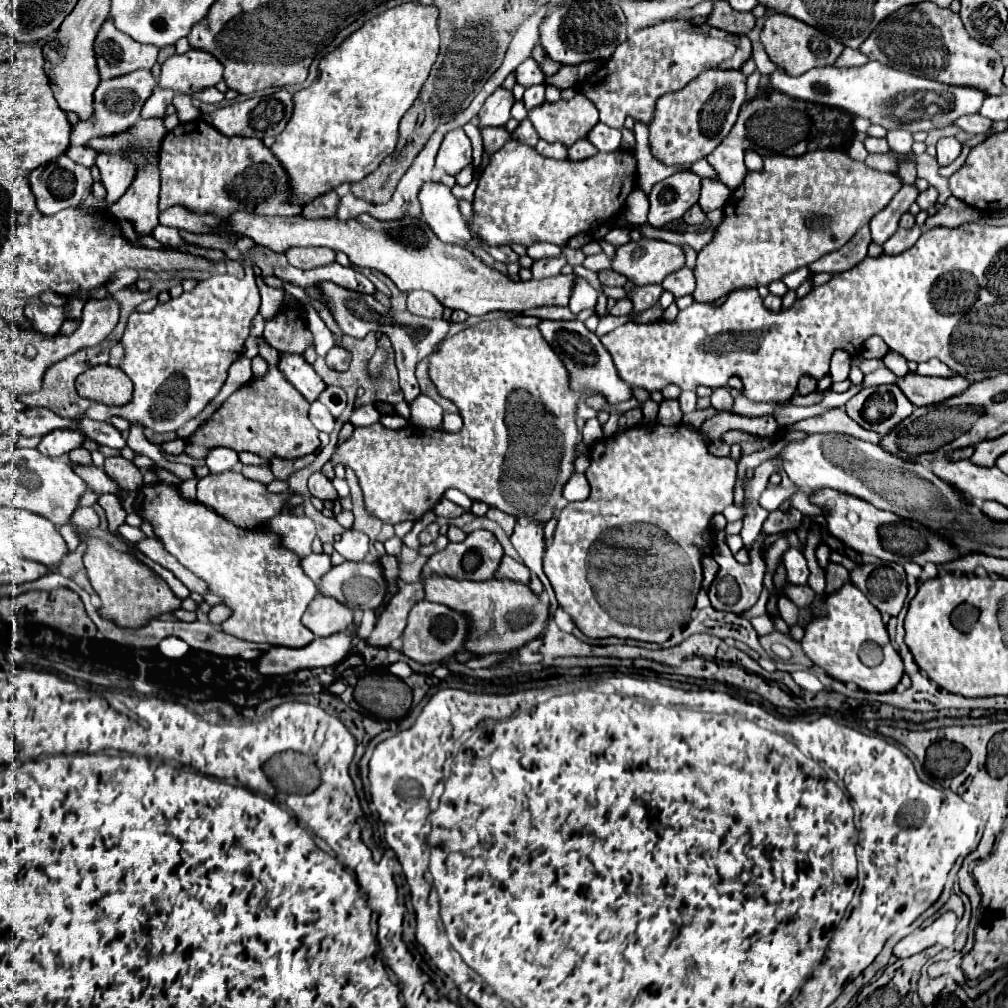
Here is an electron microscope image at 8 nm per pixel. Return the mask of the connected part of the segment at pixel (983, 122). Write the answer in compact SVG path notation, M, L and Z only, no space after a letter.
M968 114L968 116L960 116L958 120L954 120L954 126L970 134L982 134L990 130L992 122L988 118L982 118L980 114Z

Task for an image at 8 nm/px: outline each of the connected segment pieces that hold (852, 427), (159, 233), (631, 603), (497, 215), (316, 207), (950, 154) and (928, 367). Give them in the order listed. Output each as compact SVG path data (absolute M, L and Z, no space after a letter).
M834 408L834 410L828 410L826 414L806 418L802 422L788 426L788 428L790 430L802 430L802 432L844 432L850 436L862 436L862 440L868 440L872 444L878 444L878 440L882 438L880 434L874 434L874 432L860 428L856 422L852 422L846 416L846 412L842 408Z
M158 224L158 226L154 228L152 236L154 236L158 242L162 242L162 244L166 244L166 246L172 246L172 248L178 248L178 246L184 244L182 238L180 238L180 234L178 234L178 230L168 228L168 226L160 226L160 224Z
M640 424L634 428L626 428L606 440L600 440L590 448L590 468L586 472L586 478L590 482L592 492L584 502L570 502L560 510L552 544L546 548L546 554L544 554L544 572L556 592L558 604L572 616L572 620L576 622L576 626L580 628L580 632L584 636L588 636L588 638L616 636L616 638L632 638L632 640L640 640L640 642L662 644L672 636L674 630L688 624L688 620L690 620L688 612L692 612L692 608L696 604L696 596L700 592L700 582L702 582L700 560L702 560L702 556L710 556L714 550L714 528L710 526L710 520L714 514L722 512L726 506L730 506L734 502L736 470L738 470L738 466L730 456L726 456L726 458L712 456L708 452L708 442L704 440L704 436L698 430L688 428L684 424L678 424L678 426Z
M508 140L498 152L490 154L488 164L482 170L478 180L476 198L474 198L474 220L470 228L490 246L518 242L530 246L534 242L550 242L560 248L568 246L568 240L580 232L594 230L612 218L616 218L626 204L628 194L636 188L636 156L630 150L616 152L598 152L592 158L572 162L572 160L550 160L540 156L532 146L526 146L518 140Z
M326 192L324 196L318 196L316 200L312 200L310 204L304 206L302 214L316 220L316 218L328 218L328 216L334 216L336 210L338 210L338 194L336 192Z
M942 138L942 140L938 140L936 150L938 150L938 156L936 156L938 166L948 166L960 156L962 144L956 138Z
M936 358L918 364L918 370L916 370L916 372L918 372L920 376L938 376L938 378L950 378L950 376L952 376L950 368L946 368L946 364L942 364L942 362L936 360Z

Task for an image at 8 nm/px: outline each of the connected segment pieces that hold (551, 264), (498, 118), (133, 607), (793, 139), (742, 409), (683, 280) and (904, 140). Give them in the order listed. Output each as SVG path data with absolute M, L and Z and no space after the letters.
M560 254L560 256L536 260L530 270L532 270L534 278L546 278L546 276L556 276L556 274L560 274L560 270L562 270L564 264L566 264L566 256Z
M498 88L492 96L488 96L484 106L480 108L480 112L478 112L478 128L504 126L510 120L512 104L514 104L512 92L504 90L504 88Z
M80 532L80 542L86 544L86 552L82 560L84 560L86 576L94 592L100 596L98 612L102 618L116 622L122 628L140 628L162 614L182 608L182 598L178 598L168 588L168 584L152 568L142 564L134 554L118 552L106 540L88 536L84 532Z
M770 88L768 94L758 94L752 100L744 102L738 114L736 124L728 136L714 148L706 160L718 172L720 180L728 188L738 188L746 178L744 154L746 150L758 152L762 158L772 154L782 156L802 156L810 150L846 150L854 140L852 116L838 108L828 108L822 104L808 104L792 96L782 94L780 90Z
M736 396L730 412L740 414L740 416L766 416L766 414L772 414L776 408L778 408L776 404L756 404L756 402L746 400L744 396Z
M684 266L682 270L672 272L670 276L664 278L662 288L668 290L668 292L672 292L674 298L680 298L680 296L688 296L688 294L692 294L694 288L696 288L696 280L694 280L692 270Z
M896 130L896 132L888 132L886 134L886 140L888 140L888 148L892 152L898 152L898 154L908 154L910 148L912 148L912 134L910 132L904 132L904 130Z

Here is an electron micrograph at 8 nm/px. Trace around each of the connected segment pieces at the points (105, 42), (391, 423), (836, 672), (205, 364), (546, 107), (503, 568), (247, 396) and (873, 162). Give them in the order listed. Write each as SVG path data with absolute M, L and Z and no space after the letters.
M106 20L96 36L94 54L100 78L110 80L140 68L152 68L156 64L158 48L134 42L130 36L116 32L116 26Z
M386 414L380 418L380 424L386 428L392 428L392 430L398 430L398 428L406 428L408 420L402 416L396 416L396 414Z
M844 584L836 594L826 598L828 616L814 618L804 628L802 650L818 666L840 682L854 682L866 692L890 692L902 678L902 658L888 640L880 612L868 604L868 598L854 584Z
M212 276L212 278L206 278L202 282L198 282L198 286L190 292L184 292L182 296L178 298L170 298L168 302L164 304L156 304L156 308L152 312L134 312L130 318L128 318L128 324L126 324L126 330L120 338L120 344L124 348L124 358L118 362L118 368L124 370L128 374L128 378L134 382L134 398L124 406L124 408L114 408L114 406L92 406L84 416L92 418L92 420L98 420L98 422L108 422L108 418L112 416L120 416L124 420L128 420L130 424L140 424L152 432L174 432L178 430L180 426L184 426L188 420L196 418L212 400L214 396L220 392L220 388L224 386L226 382L226 374L228 374L228 368L232 366L232 362L236 358L242 356L242 350L244 350L244 340L248 338L248 330L250 330L250 322L252 318L258 314L258 308L260 308L260 292L258 292L258 286L254 282L254 276L244 276L242 280L236 278L236 276Z
M576 94L572 100L558 100L554 104L540 104L540 108L532 108L528 112L536 132L546 142L560 142L564 146L572 146L576 140L586 138L586 132L594 128L598 122L596 106L584 96Z
M504 556L502 558L502 564L500 564L500 570L498 570L500 576L510 576L512 580L524 580L528 582L530 580L530 570L528 566L524 566L522 562L510 558L510 556Z
M260 338L258 344L260 356L268 362L268 372L262 378L254 378L250 384L238 388L214 410L214 414L202 426L196 428L196 432L188 438L184 450L190 458L206 458L206 454L218 446L230 448L234 452L252 452L268 460L296 460L318 450L318 430L310 424L308 418L310 404L278 370L280 354L274 348L268 348L268 344L264 344L264 338Z
M886 152L886 154L868 154L868 158L864 160L870 168L880 170L880 172L898 172L898 162L896 162L896 154Z

